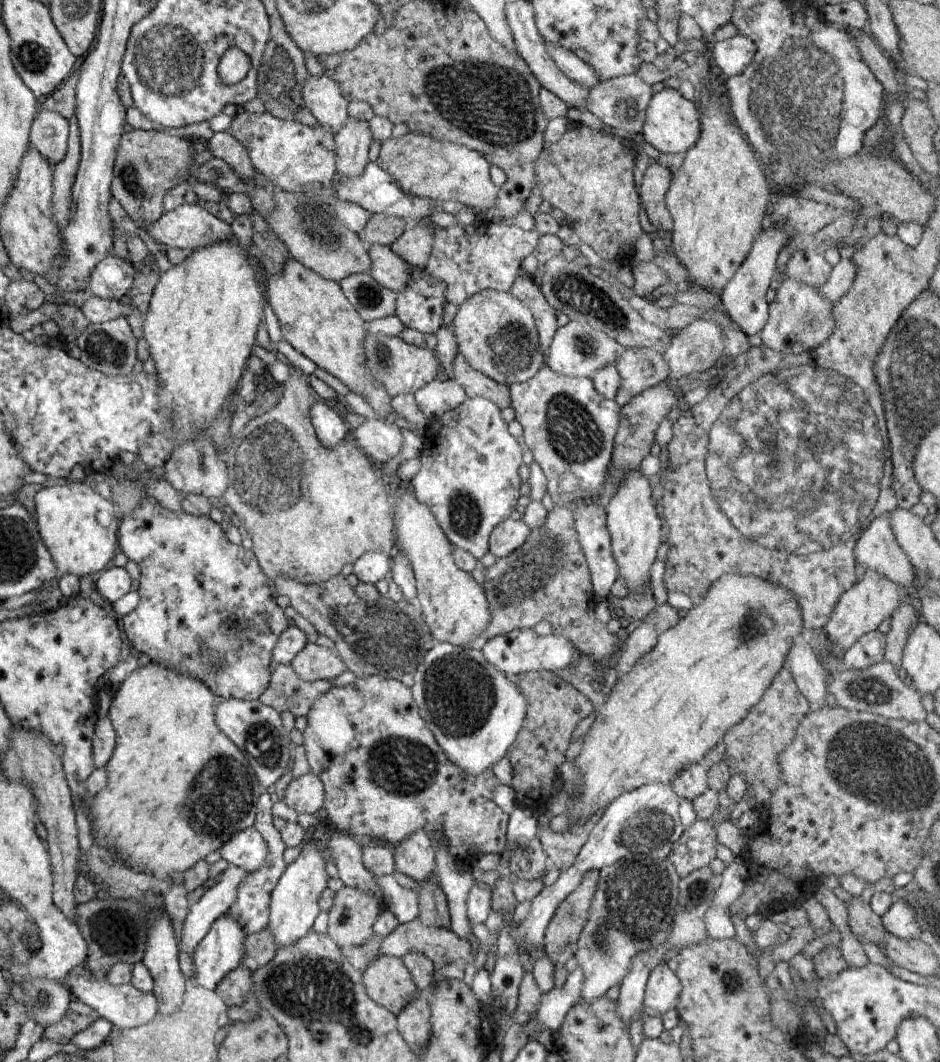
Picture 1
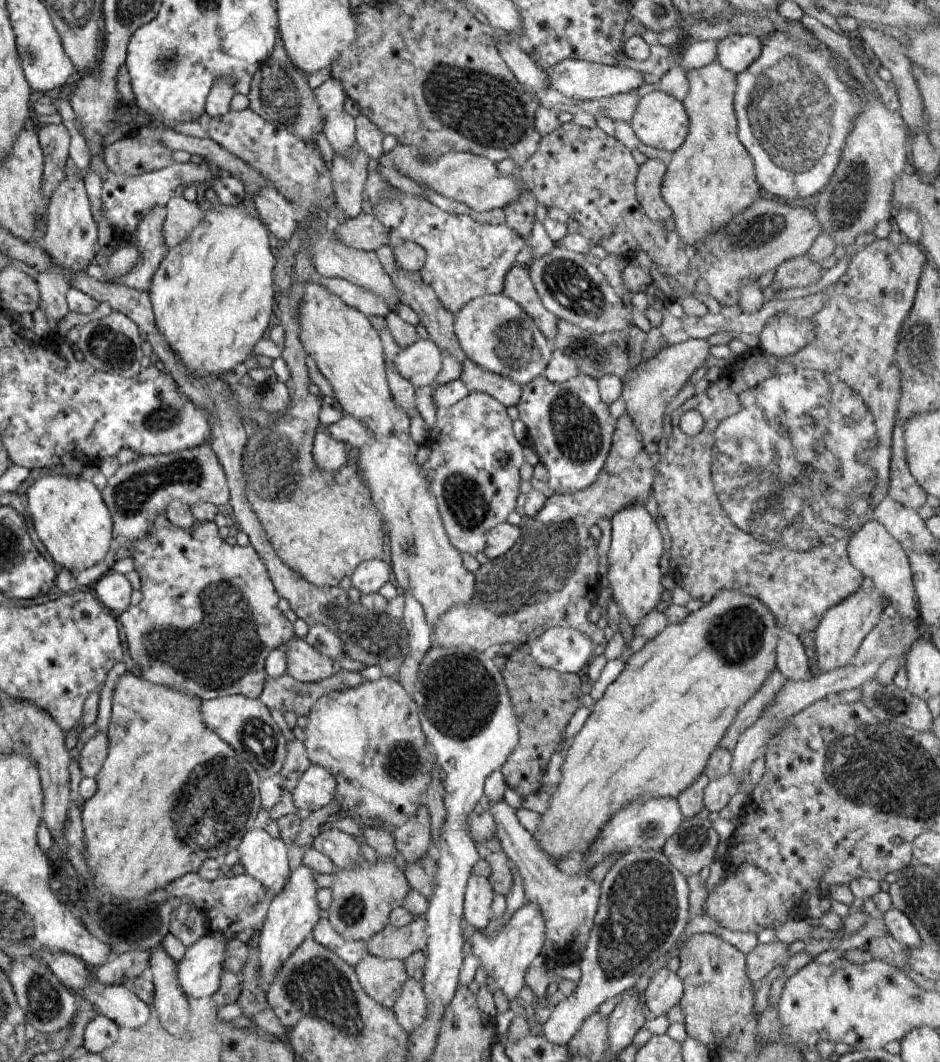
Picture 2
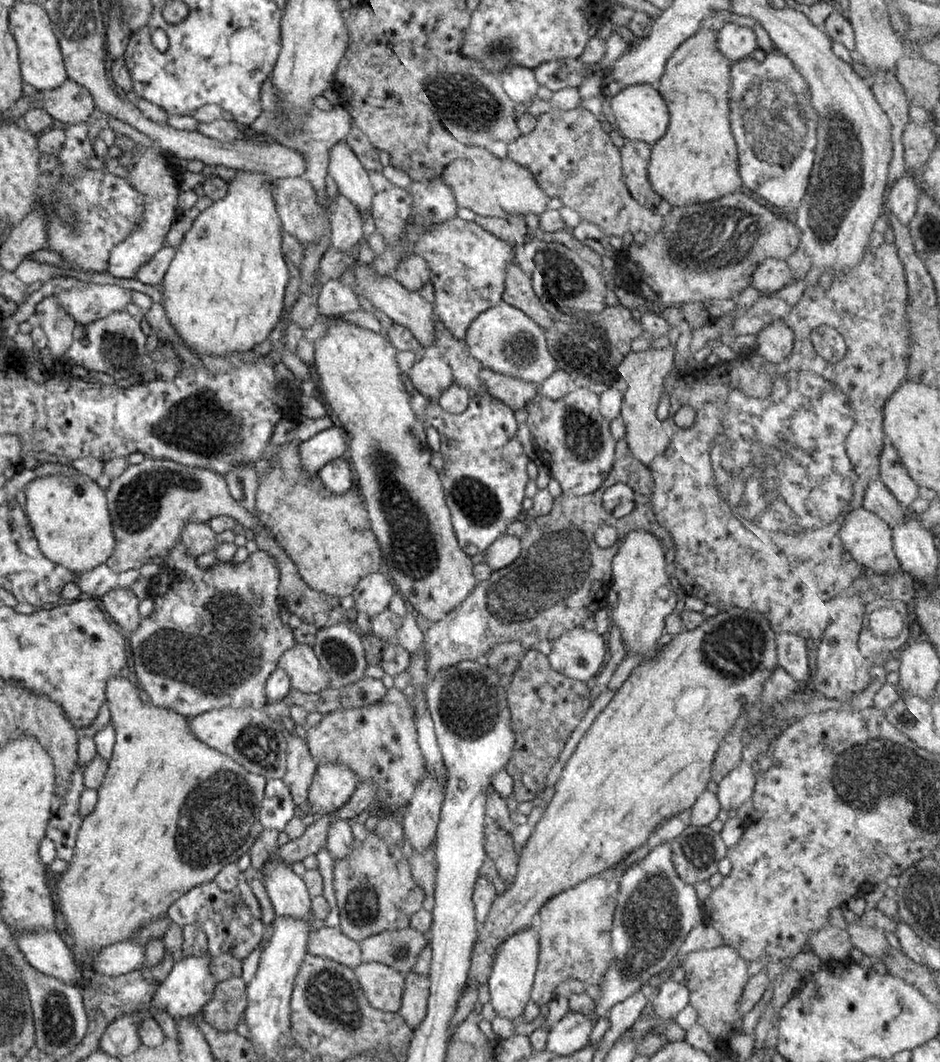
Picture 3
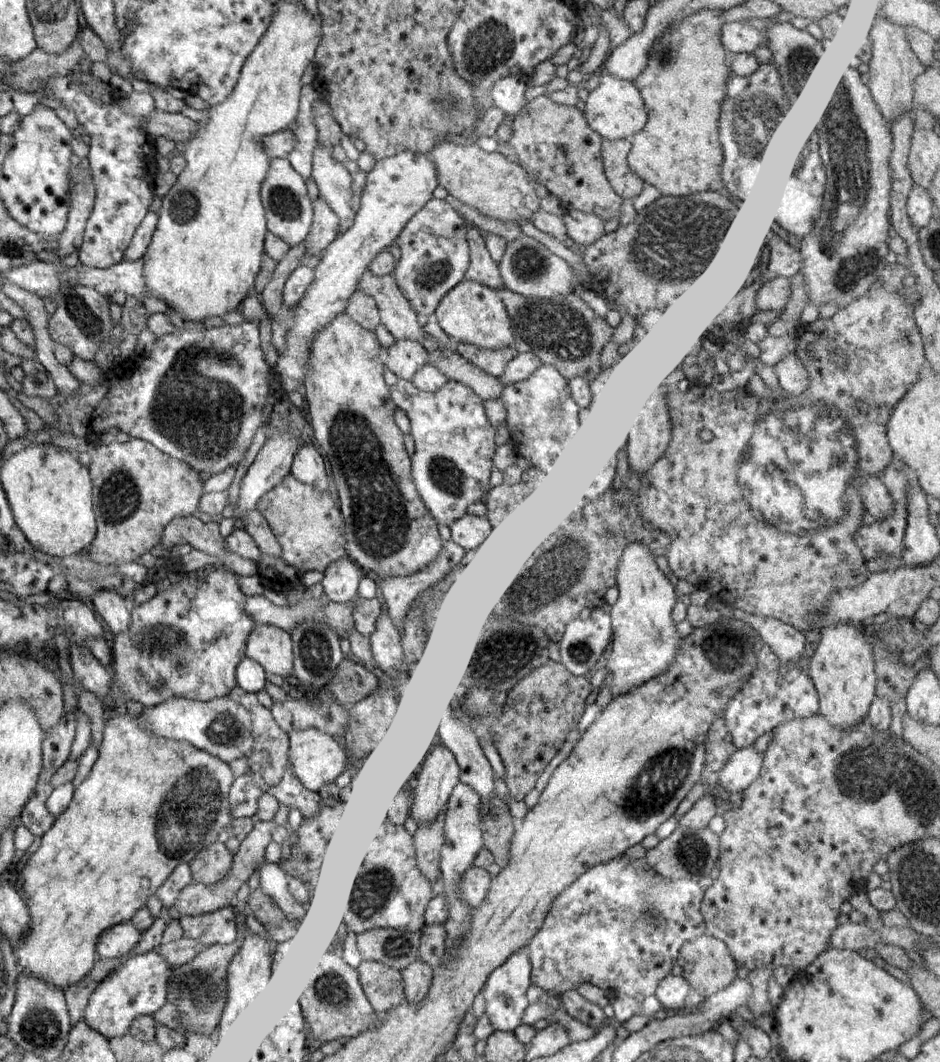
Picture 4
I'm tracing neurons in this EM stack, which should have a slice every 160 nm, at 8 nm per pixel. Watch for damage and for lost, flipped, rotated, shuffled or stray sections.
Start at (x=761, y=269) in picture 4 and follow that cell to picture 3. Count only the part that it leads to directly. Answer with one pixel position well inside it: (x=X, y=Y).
(x=707, y=251)

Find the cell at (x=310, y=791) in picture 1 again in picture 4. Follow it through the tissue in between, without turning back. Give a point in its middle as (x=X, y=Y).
(x=316, y=759)

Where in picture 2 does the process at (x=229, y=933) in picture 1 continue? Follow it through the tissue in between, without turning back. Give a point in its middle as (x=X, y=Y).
(x=200, y=973)

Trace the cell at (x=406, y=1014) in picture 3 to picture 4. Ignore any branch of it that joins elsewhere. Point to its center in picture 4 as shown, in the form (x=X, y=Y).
(x=418, y=978)

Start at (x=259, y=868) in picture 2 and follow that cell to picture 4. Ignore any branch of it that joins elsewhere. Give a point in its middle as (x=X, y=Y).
(x=273, y=882)

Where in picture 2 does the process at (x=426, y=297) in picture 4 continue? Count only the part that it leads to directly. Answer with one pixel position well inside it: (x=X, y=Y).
(x=465, y=260)

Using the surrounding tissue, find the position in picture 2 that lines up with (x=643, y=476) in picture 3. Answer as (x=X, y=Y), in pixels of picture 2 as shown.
(x=637, y=467)

